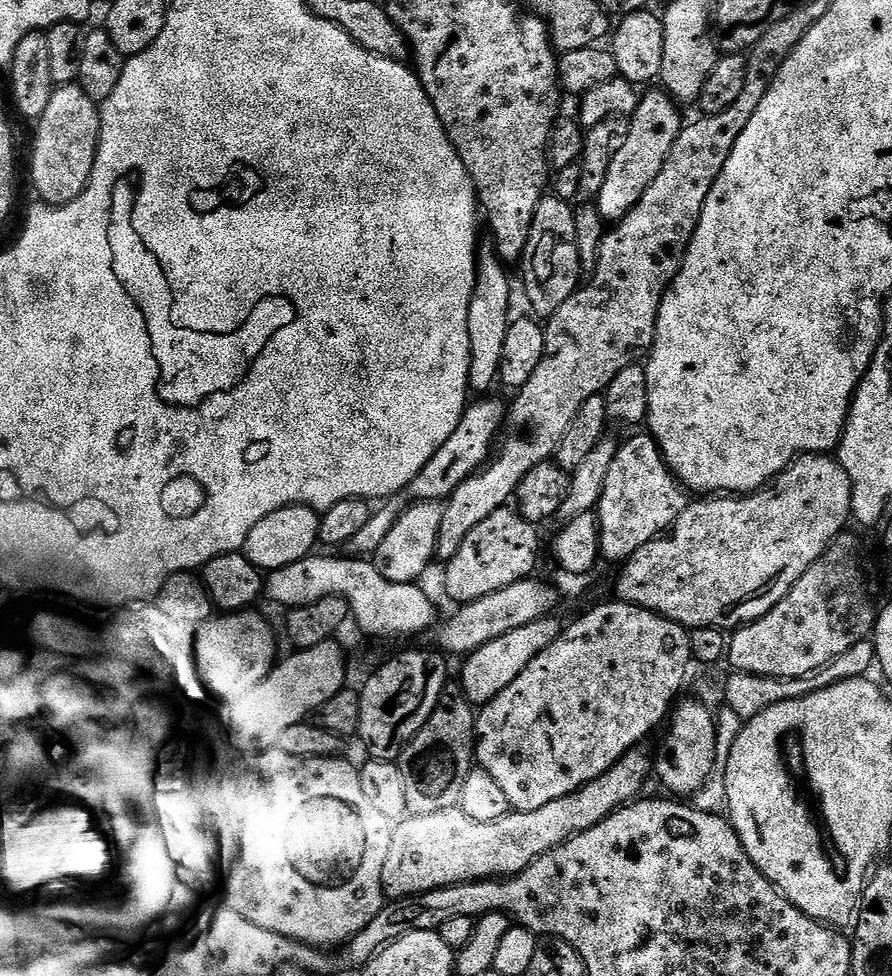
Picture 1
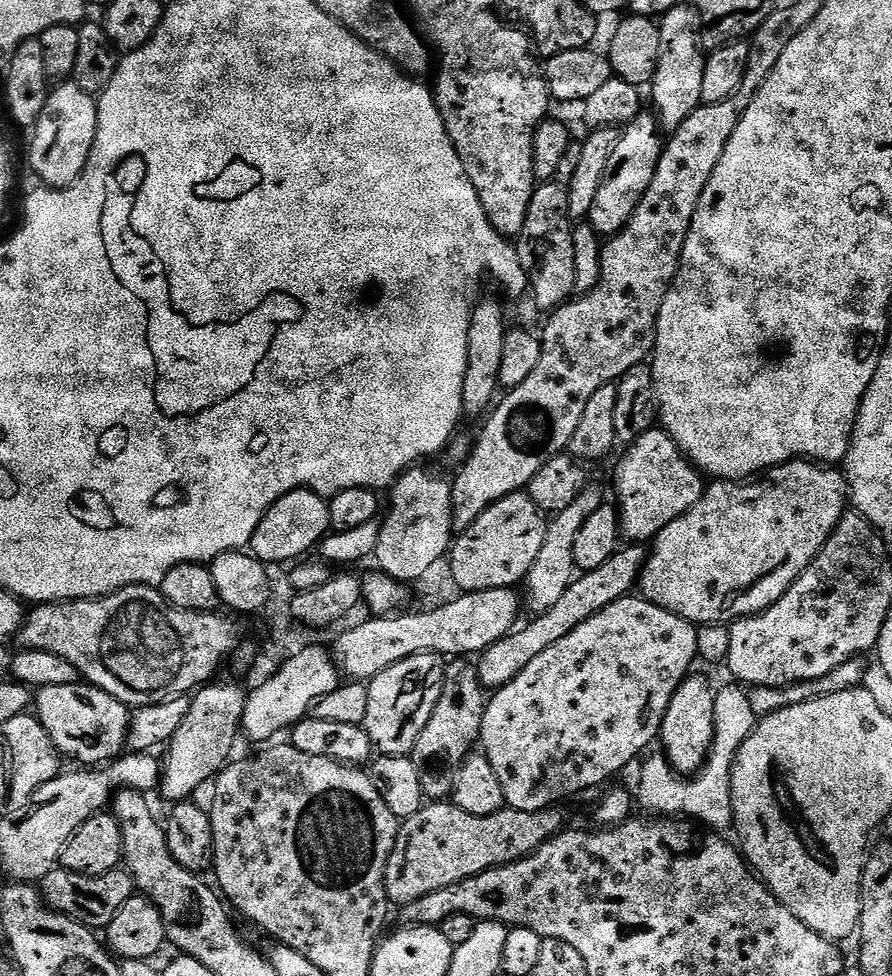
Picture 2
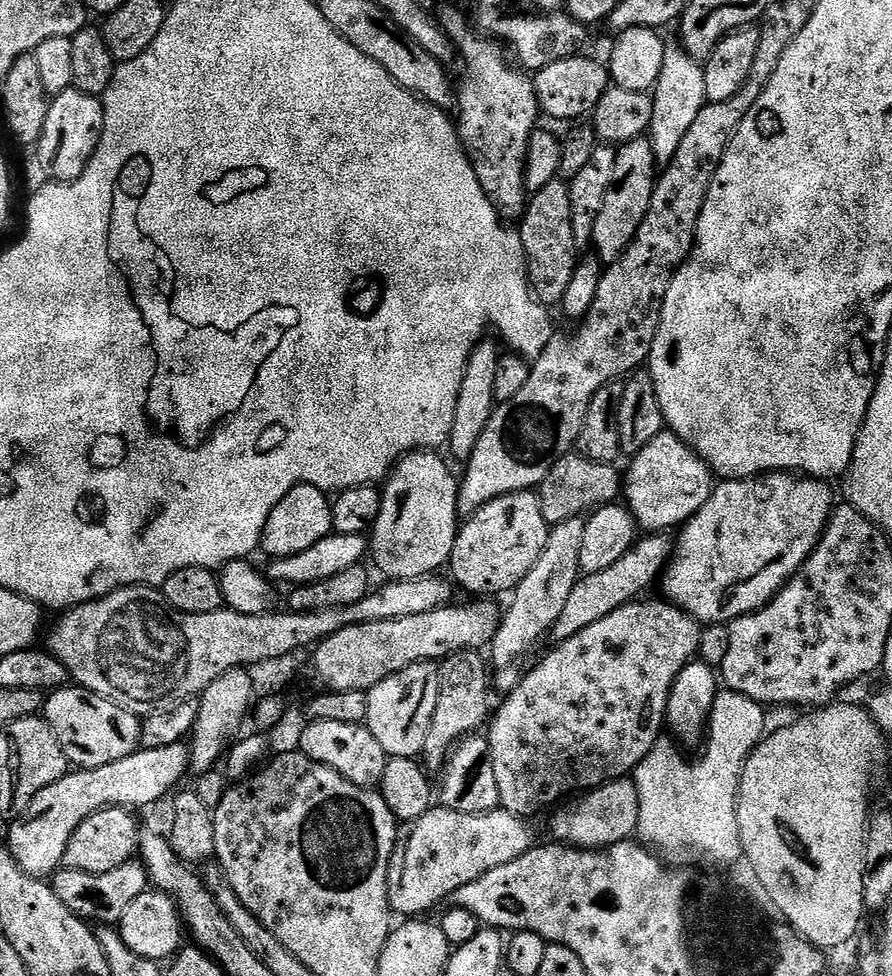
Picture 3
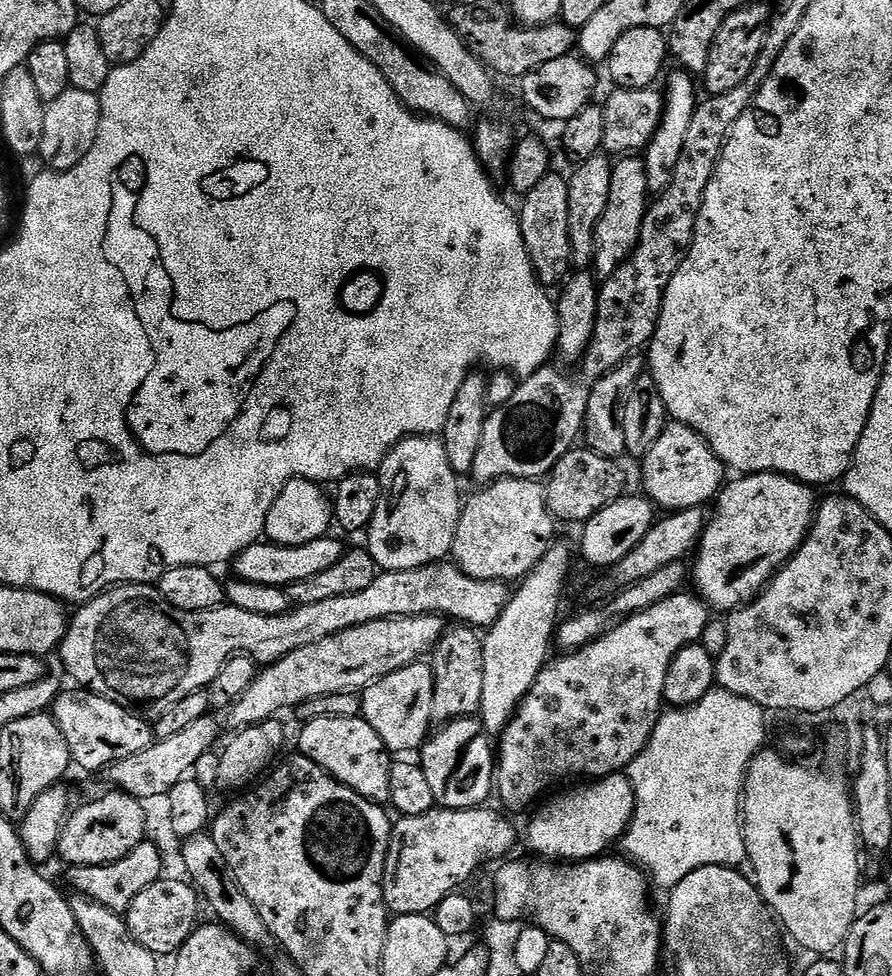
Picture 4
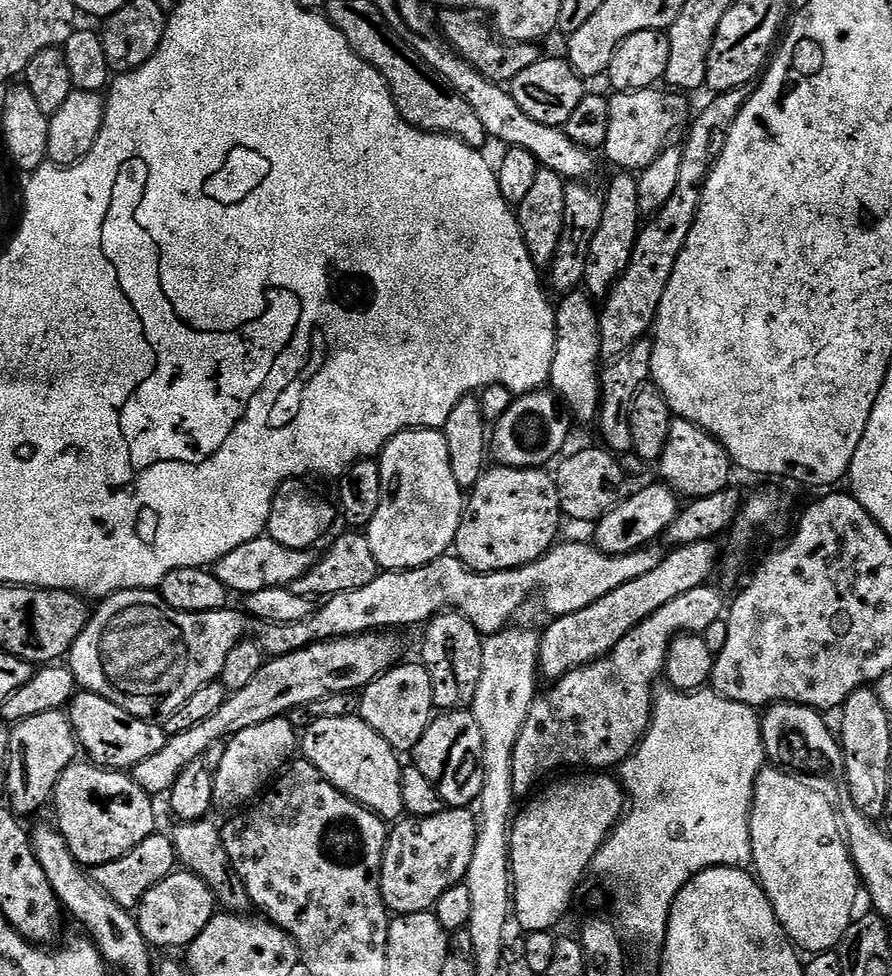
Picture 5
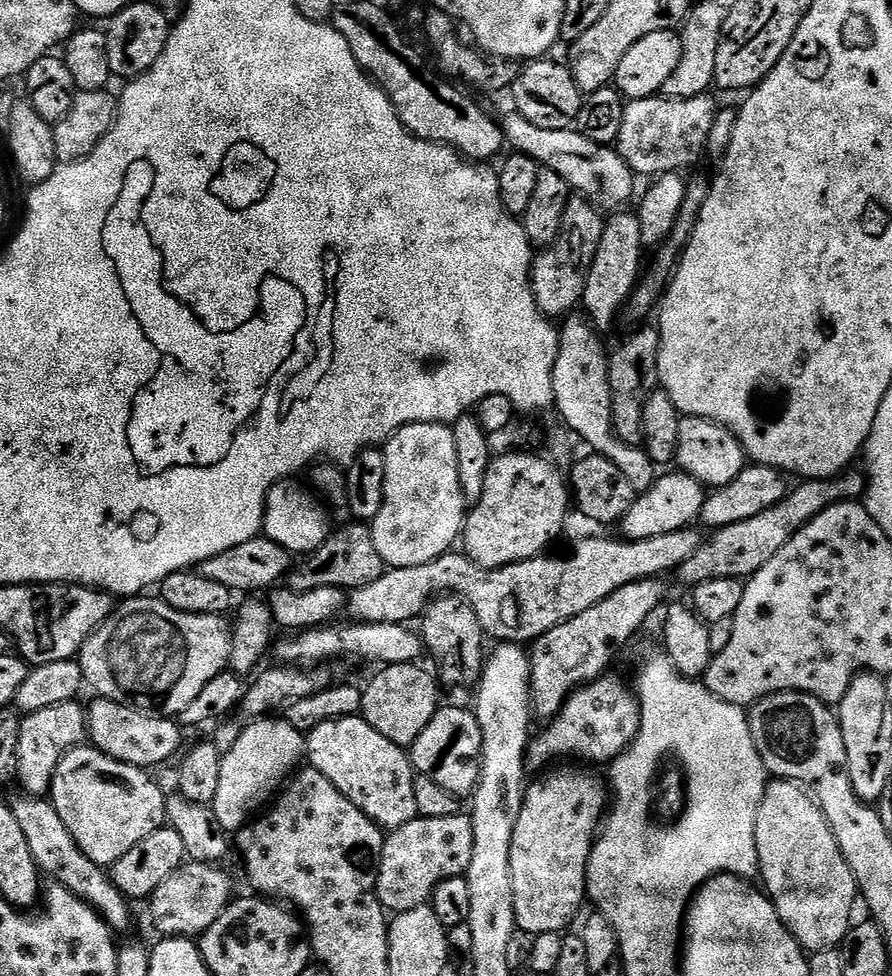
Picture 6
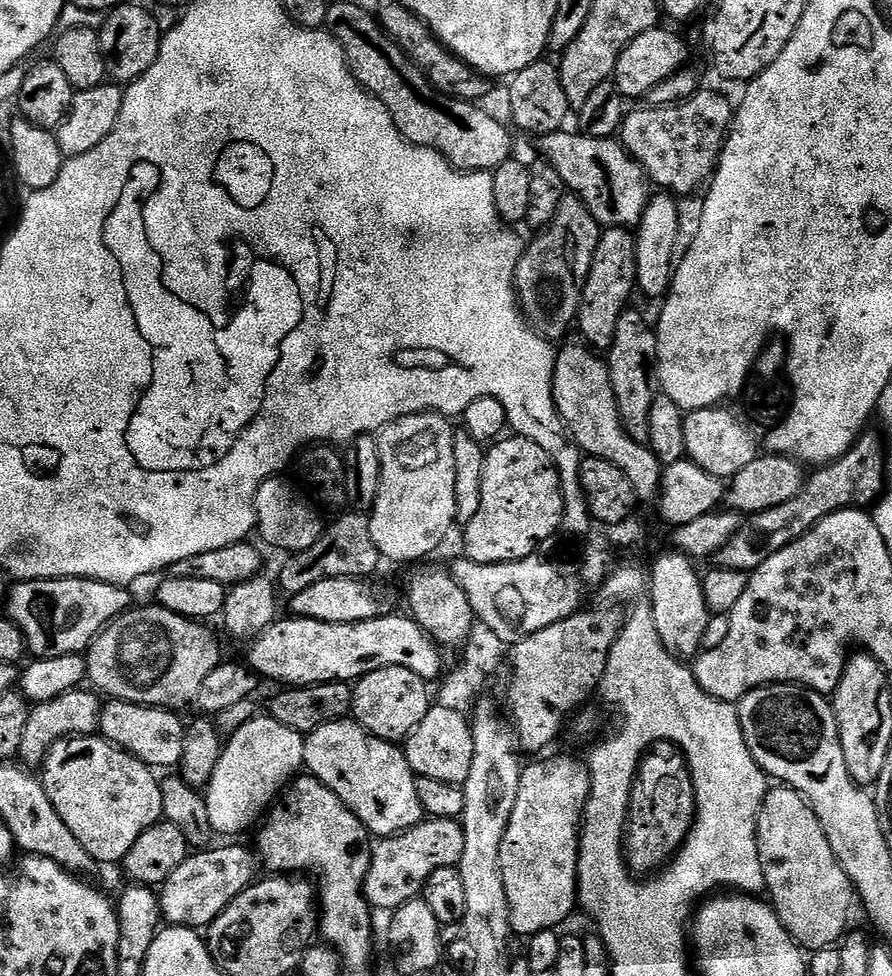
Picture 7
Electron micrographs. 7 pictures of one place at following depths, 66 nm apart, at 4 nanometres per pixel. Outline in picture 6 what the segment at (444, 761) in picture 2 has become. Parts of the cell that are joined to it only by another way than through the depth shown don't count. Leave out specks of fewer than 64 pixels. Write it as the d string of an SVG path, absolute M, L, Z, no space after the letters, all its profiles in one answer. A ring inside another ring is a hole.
M441 594L424 609L418 620L419 624L418 632L422 637L423 647L436 663L435 671L438 673L439 683L457 684L460 688L471 689L479 681L486 659L486 647L484 648L486 637L478 622L478 614L470 610L470 606L462 597L455 594Z

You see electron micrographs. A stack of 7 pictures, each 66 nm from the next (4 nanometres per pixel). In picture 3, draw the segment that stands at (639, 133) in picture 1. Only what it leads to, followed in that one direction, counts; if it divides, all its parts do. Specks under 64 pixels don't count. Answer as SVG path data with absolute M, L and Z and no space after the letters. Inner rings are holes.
M647 138L632 140L616 148L614 178L610 182L610 190L606 190L606 198L602 198L602 208L598 210L590 241L601 261L616 260L636 237L642 218L646 218L646 210L650 210L650 198L656 189L657 179L658 165Z

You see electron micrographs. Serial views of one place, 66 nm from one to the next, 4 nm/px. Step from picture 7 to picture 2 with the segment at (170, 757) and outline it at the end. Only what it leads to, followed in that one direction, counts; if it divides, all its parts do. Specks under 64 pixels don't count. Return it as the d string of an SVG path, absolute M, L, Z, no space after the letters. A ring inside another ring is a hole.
M87 682L55 684L39 689L34 696L34 715L42 722L46 734L61 757L77 760L80 766L104 766L117 759L128 743L128 705L118 702L106 690Z

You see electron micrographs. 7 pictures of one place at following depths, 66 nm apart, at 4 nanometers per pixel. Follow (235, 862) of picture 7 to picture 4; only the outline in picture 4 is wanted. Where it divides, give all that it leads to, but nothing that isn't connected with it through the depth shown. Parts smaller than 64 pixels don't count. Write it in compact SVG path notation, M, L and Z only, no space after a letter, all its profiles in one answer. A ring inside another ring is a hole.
M161 878L156 880L134 902L130 902L126 913L128 929L134 934L134 942L146 946L157 958L175 957L176 951L184 945L186 938L197 928L201 919L202 897L187 879L168 880Z

